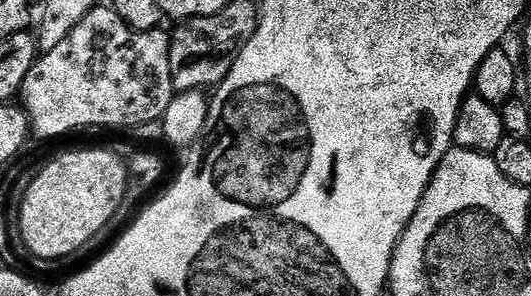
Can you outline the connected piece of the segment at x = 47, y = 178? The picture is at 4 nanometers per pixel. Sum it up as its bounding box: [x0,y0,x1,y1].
[16,150,129,258]

